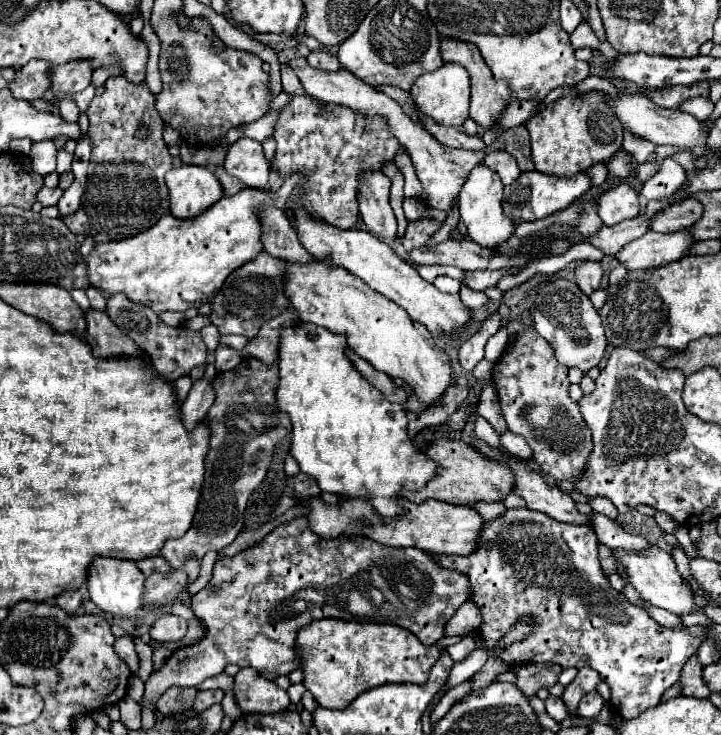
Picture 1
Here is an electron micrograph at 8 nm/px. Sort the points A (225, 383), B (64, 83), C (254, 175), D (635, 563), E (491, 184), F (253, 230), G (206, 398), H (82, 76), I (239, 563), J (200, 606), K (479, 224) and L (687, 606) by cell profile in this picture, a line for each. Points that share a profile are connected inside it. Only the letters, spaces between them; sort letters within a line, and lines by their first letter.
A
B H
C
D L
E K
F
G
I J

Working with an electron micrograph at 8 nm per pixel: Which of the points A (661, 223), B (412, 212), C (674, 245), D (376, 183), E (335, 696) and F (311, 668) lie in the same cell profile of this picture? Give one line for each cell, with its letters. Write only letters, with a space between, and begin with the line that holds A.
A
B
C
D
E F

